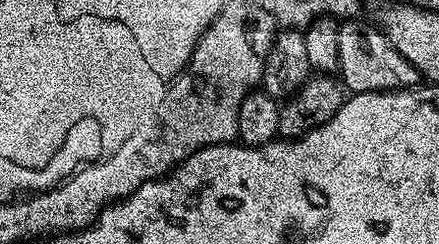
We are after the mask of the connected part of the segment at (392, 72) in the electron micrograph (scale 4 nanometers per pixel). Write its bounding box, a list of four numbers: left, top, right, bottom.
[338,18,421,93]

